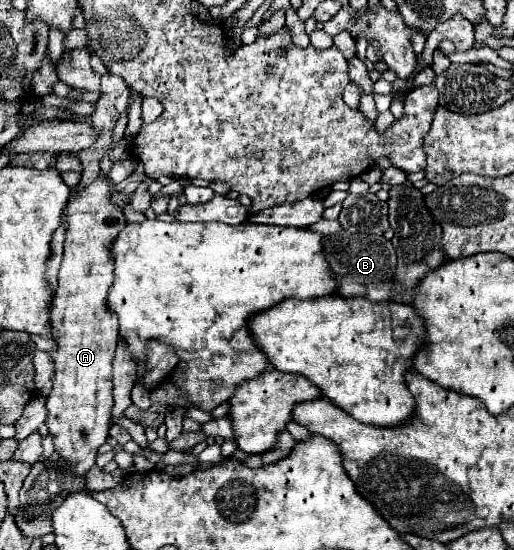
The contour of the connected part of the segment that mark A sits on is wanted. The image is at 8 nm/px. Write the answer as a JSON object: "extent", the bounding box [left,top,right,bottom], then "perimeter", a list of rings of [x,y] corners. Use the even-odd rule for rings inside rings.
{"extent":[46,175,126,475],"perimeter":[[[98,175],[86,187],[72,189],[66,207],[66,223],[68,229],[58,289],[50,311],[58,351],[50,353],[56,373],[54,389],[46,401],[46,425],[54,435],[56,451],[74,463],[76,475],[86,475],[110,429],[112,359],[118,341],[118,317],[110,313],[106,297],[114,281],[112,245],[126,227],[124,209],[112,203],[112,181],[106,175]]]}

